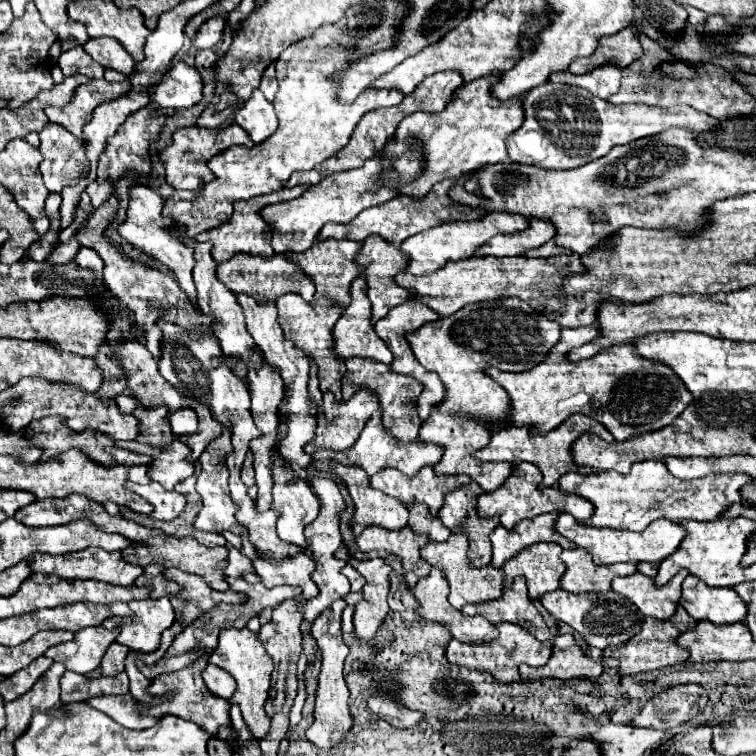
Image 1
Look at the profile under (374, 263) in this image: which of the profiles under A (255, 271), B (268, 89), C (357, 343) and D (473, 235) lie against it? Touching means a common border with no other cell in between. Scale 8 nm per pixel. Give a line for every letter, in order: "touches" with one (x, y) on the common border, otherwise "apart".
A: apart
B: apart
C: touches (368, 297)
D: touches (407, 257)

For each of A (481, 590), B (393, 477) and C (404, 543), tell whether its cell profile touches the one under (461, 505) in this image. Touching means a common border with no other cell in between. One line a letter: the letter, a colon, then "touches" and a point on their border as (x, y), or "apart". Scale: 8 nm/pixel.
A: touches (464, 535)
B: touches (451, 491)
C: apart

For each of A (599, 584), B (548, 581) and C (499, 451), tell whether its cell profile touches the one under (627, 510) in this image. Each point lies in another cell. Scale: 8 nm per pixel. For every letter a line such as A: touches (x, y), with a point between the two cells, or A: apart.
A: apart
B: apart
C: touches (566, 472)

